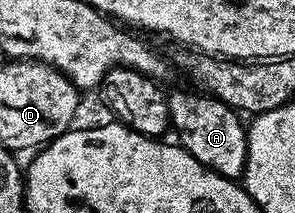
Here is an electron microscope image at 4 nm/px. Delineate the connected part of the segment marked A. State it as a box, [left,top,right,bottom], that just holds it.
[167,91,247,180]

